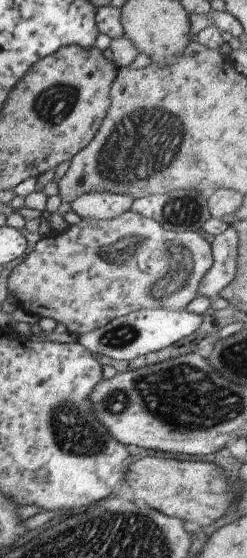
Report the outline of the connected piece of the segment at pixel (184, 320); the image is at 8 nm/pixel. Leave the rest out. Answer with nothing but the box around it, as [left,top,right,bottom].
[77,307,203,363]

